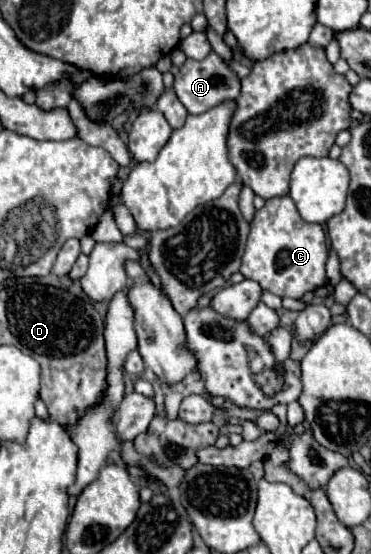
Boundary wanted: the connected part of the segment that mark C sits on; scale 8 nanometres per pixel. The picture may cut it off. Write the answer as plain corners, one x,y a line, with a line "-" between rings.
287,195
267,199
265,205
255,211
241,265
241,275
245,279
257,281
265,291
271,291
279,297
299,299
303,293
315,291
327,283
325,261
327,237
323,227
303,221

